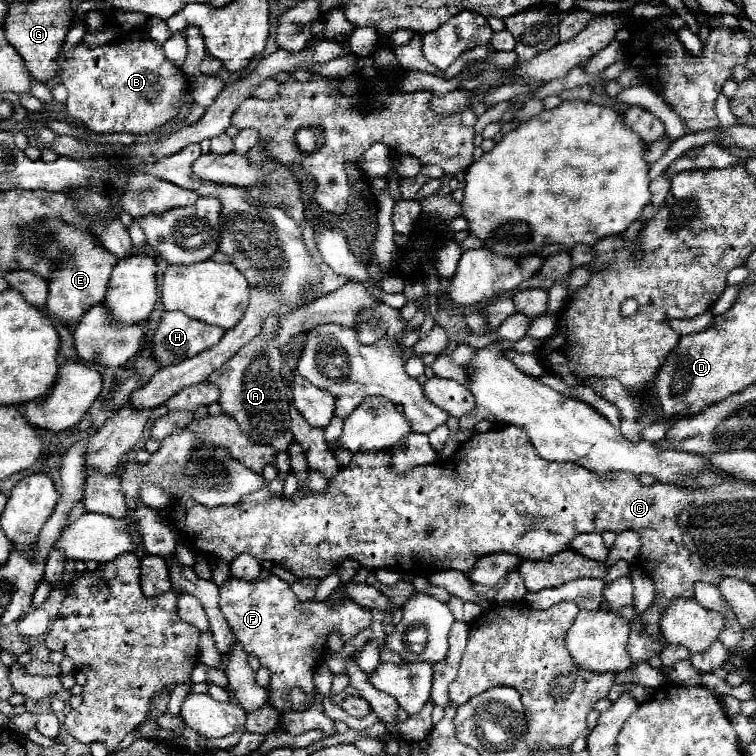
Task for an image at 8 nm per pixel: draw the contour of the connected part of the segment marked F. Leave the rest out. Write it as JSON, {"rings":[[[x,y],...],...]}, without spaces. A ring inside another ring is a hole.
{"rings":[[[268,576],[264,580],[252,582],[228,578],[220,586],[220,608],[244,650],[254,654],[260,664],[272,672],[268,690],[274,692],[274,696],[282,696],[282,692],[298,686],[306,690],[312,700],[312,674],[324,658],[328,634],[338,630],[346,642],[356,636],[356,632],[370,626],[370,610],[358,606],[350,598],[342,598],[334,606],[330,606],[330,600],[300,602],[290,590],[290,584],[278,576]]]}

